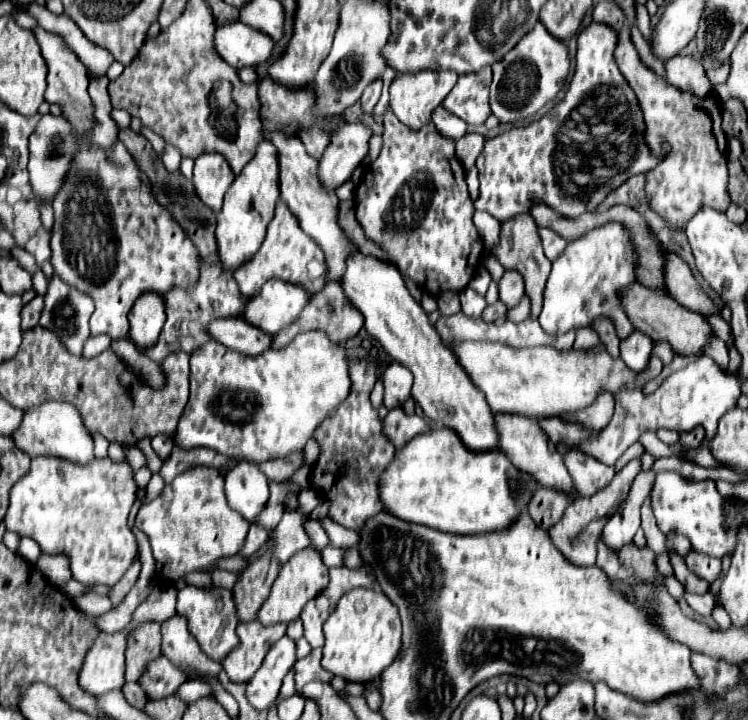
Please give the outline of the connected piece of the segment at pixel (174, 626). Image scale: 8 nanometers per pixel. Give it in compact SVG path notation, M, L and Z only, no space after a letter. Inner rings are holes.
M174 614L162 626L162 652L164 656L186 674L202 674L202 676L218 676L222 670L222 664L206 658L202 654L198 642L188 630L186 618L180 614Z

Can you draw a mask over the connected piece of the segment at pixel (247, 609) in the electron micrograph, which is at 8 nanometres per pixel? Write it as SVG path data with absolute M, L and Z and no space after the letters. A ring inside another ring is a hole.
M264 554L254 560L238 574L238 582L234 584L234 602L238 610L240 622L250 622L258 616L262 602L266 602L272 584L278 576L278 562Z

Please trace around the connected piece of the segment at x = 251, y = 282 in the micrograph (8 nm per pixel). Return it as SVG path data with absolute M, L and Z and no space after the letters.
M282 200L278 202L274 218L268 224L266 238L264 238L260 250L252 256L252 260L248 260L242 268L236 270L234 280L238 282L240 292L246 298L252 298L254 294L258 294L258 290L264 286L264 282L272 276L286 280L286 282L294 282L294 284L304 284L310 292L322 290L322 286L326 282L324 280L324 276L326 276L324 252L308 234L304 234L296 216L288 210L288 206Z

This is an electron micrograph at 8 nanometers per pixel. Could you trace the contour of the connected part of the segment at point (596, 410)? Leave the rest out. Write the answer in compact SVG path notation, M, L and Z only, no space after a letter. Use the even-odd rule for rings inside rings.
M602 394L596 398L596 402L588 408L588 412L580 412L580 414L566 414L566 420L578 420L580 424L584 424L586 428L594 428L600 430L602 426L606 426L612 418L612 410L614 410L614 396L612 394Z

